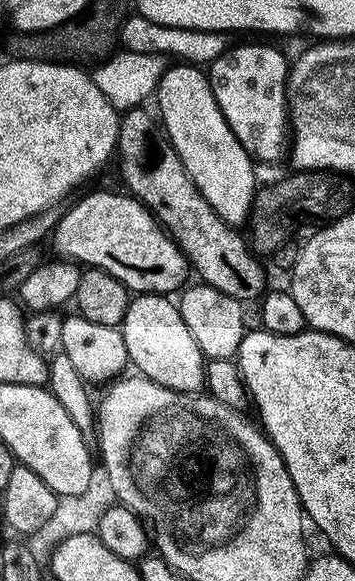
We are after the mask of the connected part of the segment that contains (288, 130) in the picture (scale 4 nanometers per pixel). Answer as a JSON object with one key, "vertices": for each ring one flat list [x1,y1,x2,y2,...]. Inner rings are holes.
{"vertices":[[238,46,226,51,220,60,208,67,210,87,216,96,216,104,220,104,220,112,224,112,224,120,232,128,236,140,240,140,243,148,250,153,255,163,278,162,287,157,288,147,292,142,292,123,290,121,290,71,291,59,286,59,274,46]]}

